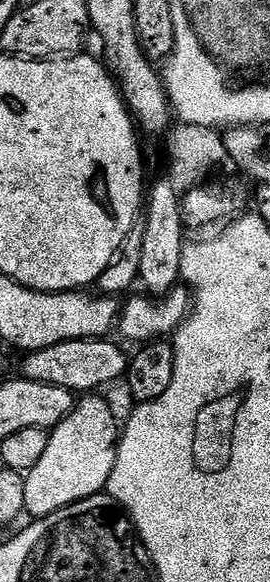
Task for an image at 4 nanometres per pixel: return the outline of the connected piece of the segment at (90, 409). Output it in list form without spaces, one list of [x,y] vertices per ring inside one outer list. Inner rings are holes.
[[[91,393],[80,398],[74,411],[69,413],[49,434],[49,445],[41,461],[26,472],[24,481],[24,512],[32,520],[44,519],[69,505],[91,495],[98,495],[106,488],[113,473],[115,452],[119,450],[120,424],[105,400]]]

